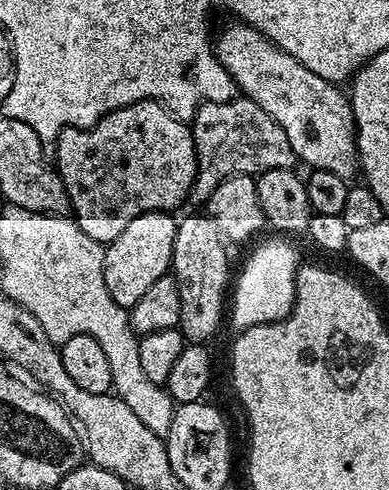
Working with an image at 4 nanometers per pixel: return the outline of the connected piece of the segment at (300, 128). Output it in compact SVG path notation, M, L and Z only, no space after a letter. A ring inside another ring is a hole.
M233 21L230 27L225 27L221 31L221 36L216 36L215 50L217 52L218 61L223 64L225 71L235 84L236 90L240 92L244 98L250 99L255 105L259 105L259 109L263 109L263 113L267 113L267 117L271 117L279 125L279 129L283 129L283 133L287 133L287 141L291 141L291 149L297 154L298 160L303 164L306 163L306 168L318 171L319 169L327 169L327 173L339 173L339 177L343 177L346 181L352 180L352 175L355 176L359 171L359 156L357 154L357 126L353 120L353 107L349 104L349 96L336 83L328 83L323 77L319 77L319 73L315 73L311 69L307 69L307 65L303 65L299 61L295 61L295 57L291 57L291 53L287 53L283 49L279 49L269 40L263 33L256 31L254 27L248 27L240 21Z

